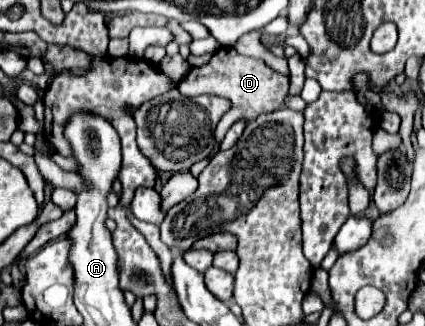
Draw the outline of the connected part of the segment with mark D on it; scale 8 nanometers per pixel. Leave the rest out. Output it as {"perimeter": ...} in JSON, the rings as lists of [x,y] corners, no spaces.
{"perimeter":[[[219,48],[205,66],[191,68],[189,74],[177,84],[177,90],[183,96],[213,94],[213,96],[227,98],[231,102],[231,108],[227,110],[227,114],[223,114],[223,118],[217,124],[215,138],[219,142],[225,136],[225,132],[231,128],[231,124],[237,122],[239,118],[253,120],[263,112],[277,110],[283,104],[283,98],[289,92],[289,86],[287,86],[287,76],[271,70],[263,60],[241,56],[233,48]]]}

